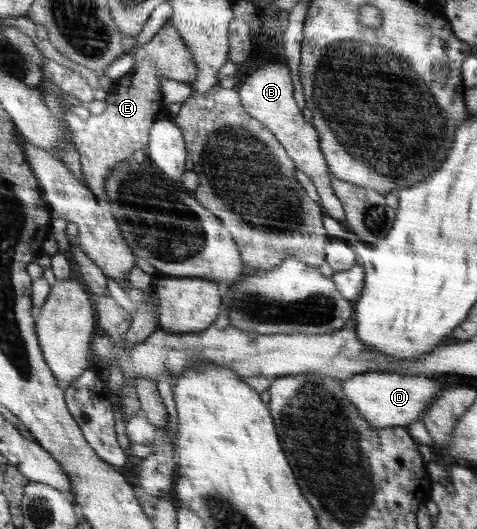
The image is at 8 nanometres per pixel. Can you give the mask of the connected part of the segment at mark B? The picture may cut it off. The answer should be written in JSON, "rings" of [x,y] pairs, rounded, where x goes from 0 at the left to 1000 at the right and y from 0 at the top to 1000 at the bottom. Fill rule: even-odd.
{"rings":[[[587,115],[549,123],[518,146],[514,157],[501,166],[499,180],[518,216],[547,231],[581,261],[621,319],[631,321],[656,342],[671,374],[671,389],[681,405],[706,418],[725,416],[719,388],[702,371],[694,352],[694,331],[671,282],[669,257],[660,242],[639,229],[633,210],[618,193],[606,129]]]}

